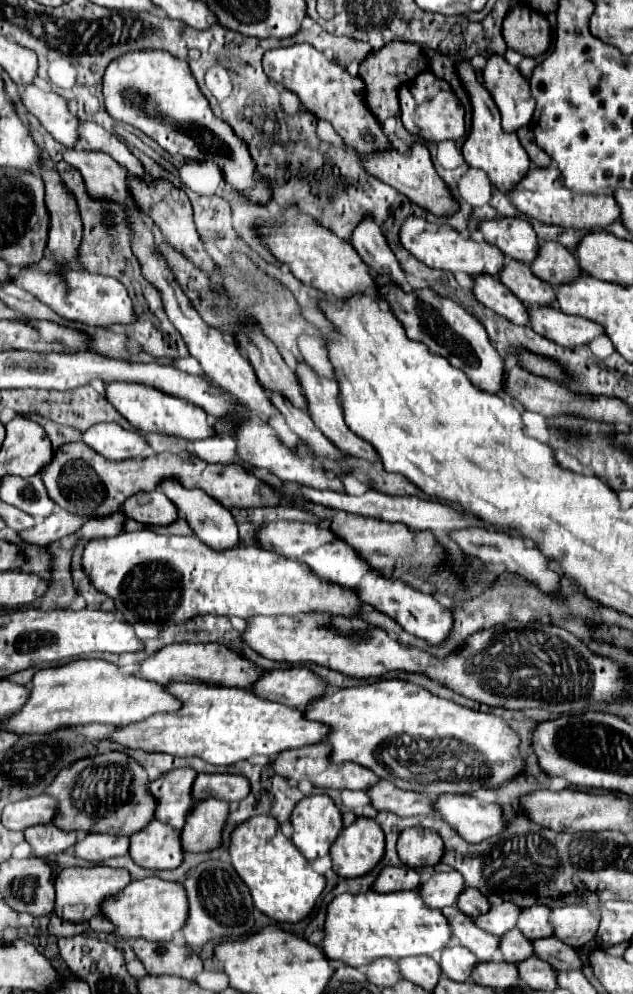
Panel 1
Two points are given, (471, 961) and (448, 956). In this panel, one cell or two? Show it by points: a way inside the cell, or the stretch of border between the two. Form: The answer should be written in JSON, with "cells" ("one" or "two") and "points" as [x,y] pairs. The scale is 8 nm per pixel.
{"cells":"one","points":[[459,958]]}

